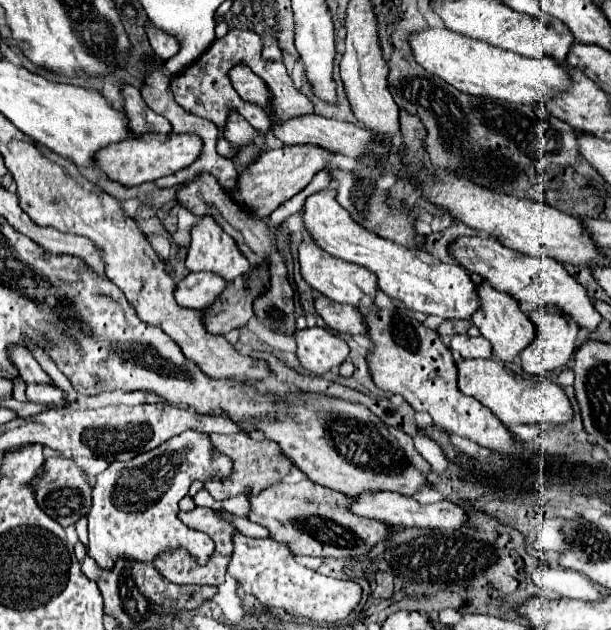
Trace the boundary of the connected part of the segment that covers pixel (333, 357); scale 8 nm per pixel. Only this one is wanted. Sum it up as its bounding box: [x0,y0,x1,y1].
[294,328,348,376]

